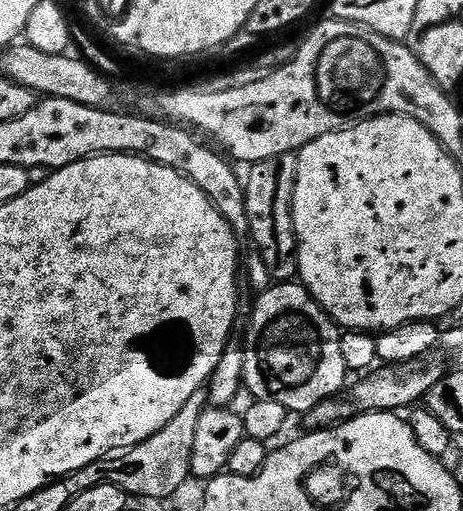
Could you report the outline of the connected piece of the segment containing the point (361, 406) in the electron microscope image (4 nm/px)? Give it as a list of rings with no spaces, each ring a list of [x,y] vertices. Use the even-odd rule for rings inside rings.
[[[426,363],[391,365],[367,372],[359,380],[363,381],[351,391],[350,397],[343,396],[341,399],[322,401],[311,413],[305,414],[305,428],[310,431],[329,429],[341,422],[349,421],[351,417],[357,417],[359,413],[393,413],[417,406],[426,398],[428,391],[432,391],[432,387],[436,387],[436,383],[444,376],[444,369],[440,366],[422,364]]]

